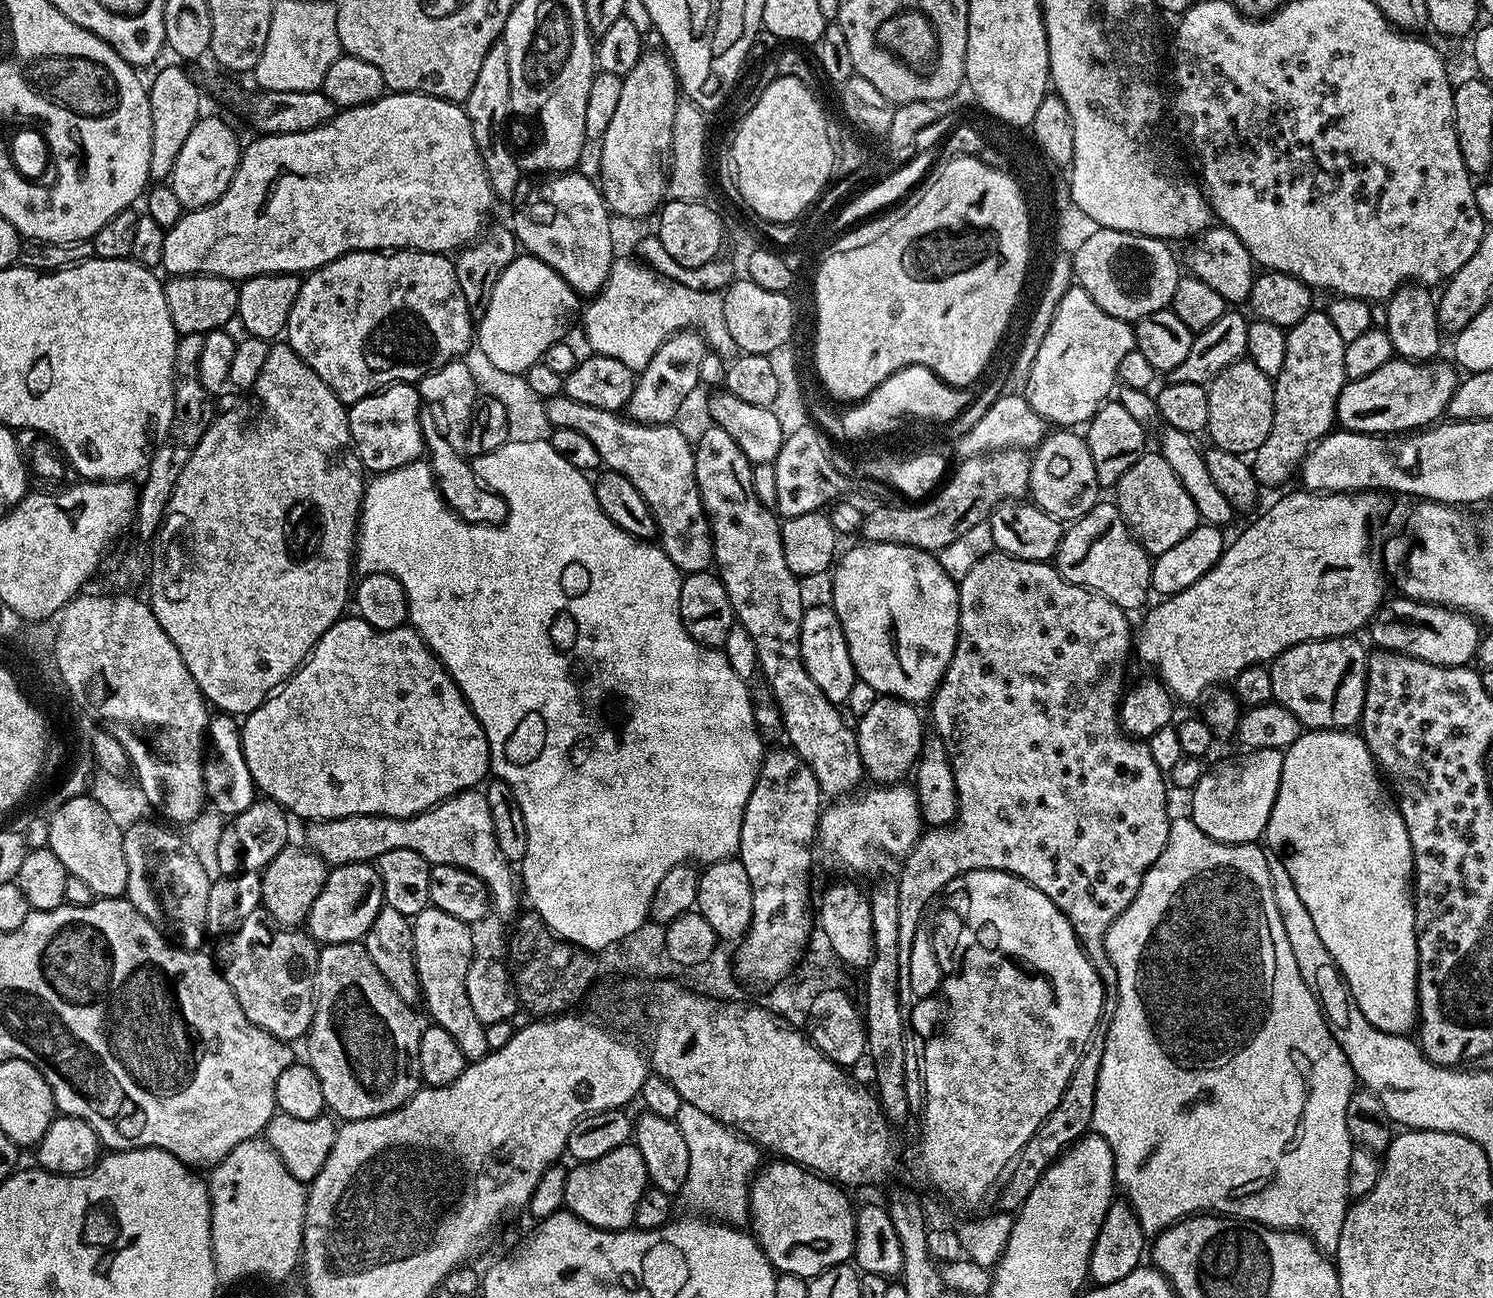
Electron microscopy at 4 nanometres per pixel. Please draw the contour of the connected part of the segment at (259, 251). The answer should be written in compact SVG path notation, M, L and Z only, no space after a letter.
M393 92L382 95L369 104L337 111L333 120L314 130L294 134L260 134L257 137L257 140L252 140L249 144L247 141L243 145L240 165L236 167L234 178L222 194L222 198L218 198L213 204L207 204L204 208L185 211L179 222L165 231L160 262L163 271L168 271L169 277L220 276L224 280L243 282L266 274L315 272L317 268L334 262L348 252L415 250L452 254L469 247L485 231L489 223L488 215L492 212L492 204L494 205L490 178L478 154L478 146L474 146L474 130L470 130L470 118L459 103L437 96L427 96L421 92Z

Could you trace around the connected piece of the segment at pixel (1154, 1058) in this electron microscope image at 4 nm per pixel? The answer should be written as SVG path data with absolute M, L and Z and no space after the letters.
M1173 819L1168 841L1166 842L1166 850L1162 850L1158 862L1154 862L1154 866L1150 866L1150 870L1142 878L1142 886L1138 890L1134 902L1130 902L1130 906L1126 906L1126 910L1122 910L1122 914L1118 914L1118 918L1110 926L1108 933L1104 935L1104 941L1106 942L1106 950L1108 951L1110 962L1118 974L1118 1006L1108 1020L1108 1033L1104 1039L1102 1062L1098 1070L1098 1086L1094 1094L1094 1114L1092 1115L1091 1131L1097 1136L1106 1138L1114 1158L1116 1184L1119 1191L1120 1188L1124 1191L1123 1199L1131 1204L1134 1211L1136 1211L1136 1217L1140 1220L1142 1230L1146 1234L1159 1234L1164 1229L1169 1228L1170 1225L1176 1224L1179 1220L1189 1216L1219 1214L1229 1218L1239 1218L1244 1222L1265 1224L1267 1228L1278 1228L1289 1232L1303 1232L1315 1242L1321 1252L1335 1254L1338 1250L1338 1238L1342 1238L1342 1222L1346 1218L1350 1207L1348 1171L1350 1170L1350 1158L1352 1157L1354 1145L1352 1135L1348 1133L1348 1127L1346 1126L1346 1106L1350 1102L1353 1092L1357 1091L1358 1081L1354 1070L1350 1066L1350 1062L1346 1058L1346 1054L1342 1050L1342 1046L1338 1046L1334 1034L1328 1029L1328 1023L1324 1017L1324 1012L1320 1008L1320 1003L1316 1001L1316 996L1310 990L1310 986L1306 986L1306 982L1302 982L1302 974L1298 974L1298 962L1294 962L1294 953L1290 950L1290 942L1286 938L1286 930L1282 930L1282 918L1278 914L1278 906L1274 902L1274 890L1270 882L1270 870L1266 867L1264 848L1259 843L1223 844L1206 834L1202 834L1202 830L1198 830L1198 826L1192 819Z

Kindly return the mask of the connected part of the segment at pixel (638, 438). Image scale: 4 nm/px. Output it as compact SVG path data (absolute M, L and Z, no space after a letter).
M563 394L544 401L544 406L553 428L569 428L586 434L594 450L598 450L601 465L634 482L634 490L642 494L646 506L650 506L654 514L660 547L681 573L706 572L713 567L712 525L704 513L699 492L694 490L694 444L674 423L637 424L604 408L574 402L574 398Z

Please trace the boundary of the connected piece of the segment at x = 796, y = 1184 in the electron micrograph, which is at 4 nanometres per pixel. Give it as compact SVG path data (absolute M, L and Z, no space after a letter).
M783 1158L773 1159L773 1164L765 1163L763 1167L756 1172L754 1179L751 1182L751 1199L750 1199L750 1231L759 1242L760 1248L766 1254L766 1258L776 1269L777 1273L786 1275L798 1275L800 1277L811 1278L821 1276L826 1270L830 1270L839 1264L849 1263L853 1259L856 1250L856 1213L857 1209L852 1208L852 1204L848 1201L847 1191L842 1190L841 1185L823 1177L818 1176L814 1172L809 1172L800 1164L794 1164L790 1160Z

